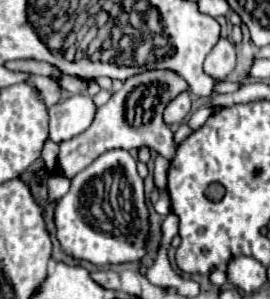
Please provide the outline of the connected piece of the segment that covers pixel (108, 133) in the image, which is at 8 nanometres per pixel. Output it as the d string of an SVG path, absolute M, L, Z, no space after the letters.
M153 69L129 77L123 87L111 95L111 99L97 109L97 115L87 131L71 141L59 145L59 167L71 179L87 165L91 165L105 149L139 149L149 147L157 155L171 161L177 151L173 133L163 121L163 109L183 91L189 91L187 81L169 69Z

